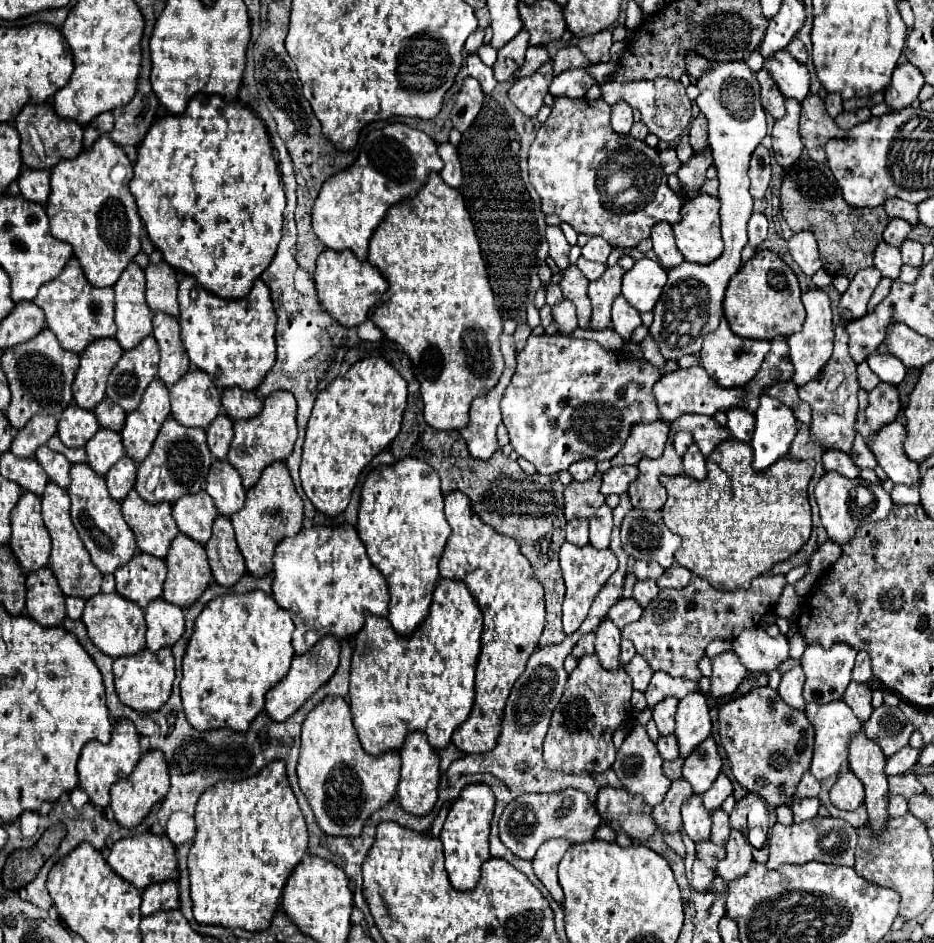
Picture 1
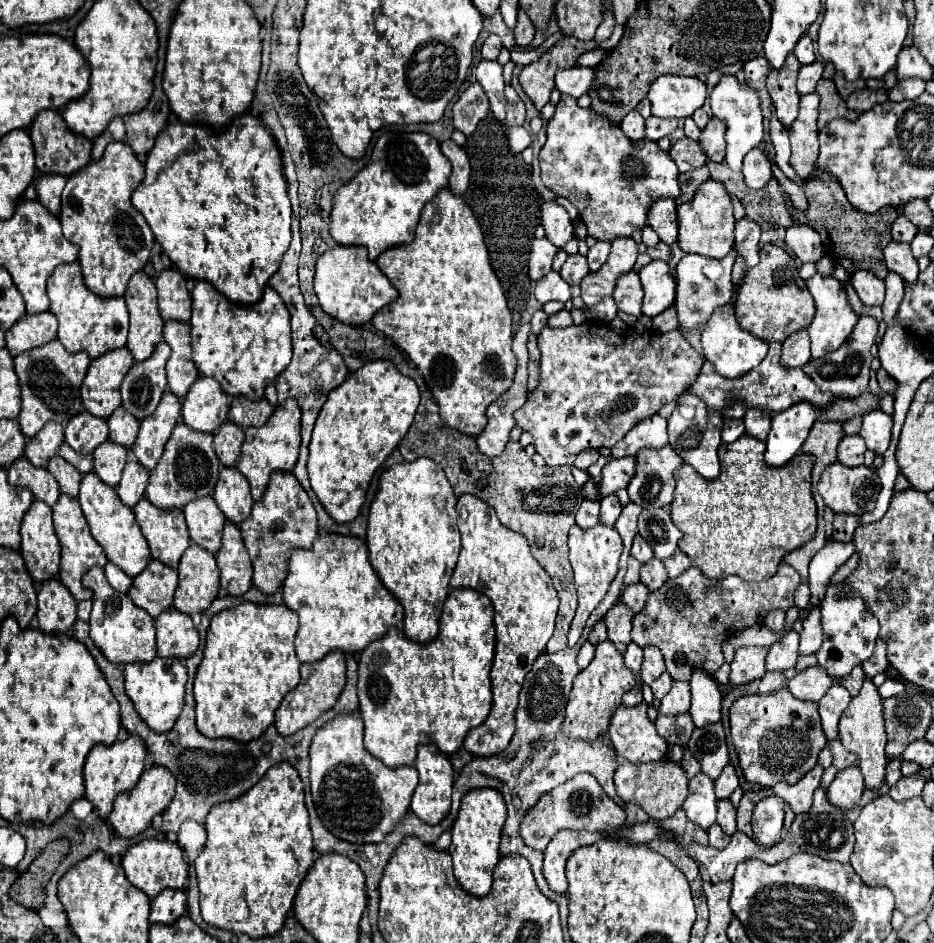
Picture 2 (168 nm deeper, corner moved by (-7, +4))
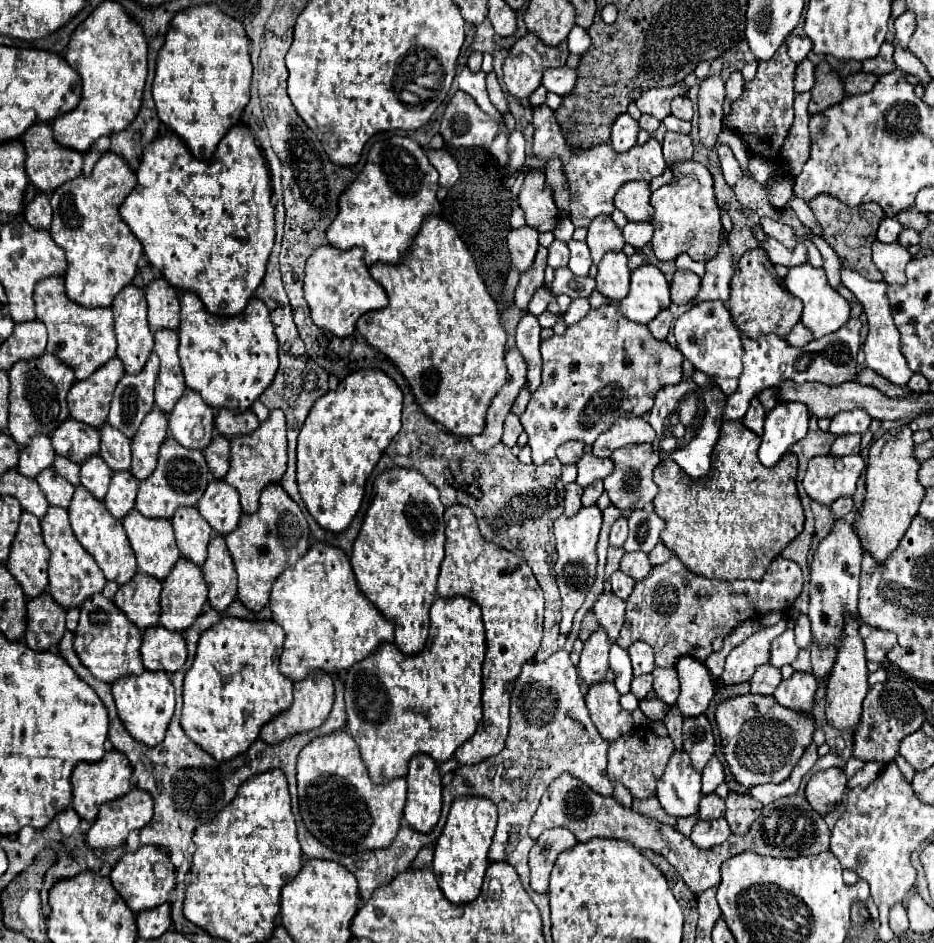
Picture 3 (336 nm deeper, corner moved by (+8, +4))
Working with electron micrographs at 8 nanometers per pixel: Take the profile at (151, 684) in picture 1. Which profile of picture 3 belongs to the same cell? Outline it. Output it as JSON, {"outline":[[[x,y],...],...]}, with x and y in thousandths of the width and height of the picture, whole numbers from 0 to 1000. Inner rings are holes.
{"outline":[[[155,709],[151,716],[134,716],[127,718],[121,726],[121,741],[125,745],[127,762],[132,765],[134,773],[151,788],[168,790],[177,782],[177,773],[183,765],[185,752],[187,752],[187,735],[181,714],[162,714]]]}

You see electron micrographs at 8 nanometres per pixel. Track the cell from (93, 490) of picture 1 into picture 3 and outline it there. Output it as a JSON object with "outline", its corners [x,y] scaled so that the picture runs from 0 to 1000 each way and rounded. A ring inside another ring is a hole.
{"outline":[[[85,514],[85,516],[80,516],[78,531],[76,531],[72,542],[74,542],[76,559],[78,559],[78,565],[80,565],[82,574],[100,589],[100,593],[104,595],[104,599],[108,601],[112,612],[117,616],[125,616],[130,620],[140,616],[140,612],[147,608],[145,586],[142,586],[142,582],[136,574],[136,567],[134,567],[134,561],[132,561],[130,552],[119,548],[119,544],[112,540],[110,531],[102,529],[89,514]]]}

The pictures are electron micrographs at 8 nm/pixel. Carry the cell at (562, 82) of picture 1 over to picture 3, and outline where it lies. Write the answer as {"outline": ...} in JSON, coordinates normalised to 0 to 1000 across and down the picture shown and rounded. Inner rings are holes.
{"outline":[[[607,69],[596,73],[584,73],[581,77],[581,92],[596,101],[607,101],[616,92],[616,86],[618,86],[616,75],[609,73]]]}

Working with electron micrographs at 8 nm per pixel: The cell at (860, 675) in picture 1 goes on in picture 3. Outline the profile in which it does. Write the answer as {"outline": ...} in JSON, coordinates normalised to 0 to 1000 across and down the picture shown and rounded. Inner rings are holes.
{"outline":[[[930,663],[920,665],[920,673],[926,684],[926,699],[943,703],[948,699],[948,692],[956,686],[956,671],[943,671],[941,667],[935,667]]]}

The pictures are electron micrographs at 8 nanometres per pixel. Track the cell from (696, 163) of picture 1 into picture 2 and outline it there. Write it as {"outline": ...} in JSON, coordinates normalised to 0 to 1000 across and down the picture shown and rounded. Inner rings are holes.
{"outline":[[[760,126],[756,137],[749,143],[749,152],[760,171],[775,171],[777,154],[775,154],[775,128]]]}

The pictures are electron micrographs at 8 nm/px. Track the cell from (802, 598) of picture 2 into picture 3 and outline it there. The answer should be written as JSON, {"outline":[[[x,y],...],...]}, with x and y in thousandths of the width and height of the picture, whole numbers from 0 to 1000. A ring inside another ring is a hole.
{"outline":[[[838,654],[830,665],[806,671],[793,684],[789,684],[776,699],[776,712],[772,716],[776,726],[787,726],[802,722],[808,707],[823,701],[823,684],[843,667],[843,656]]]}

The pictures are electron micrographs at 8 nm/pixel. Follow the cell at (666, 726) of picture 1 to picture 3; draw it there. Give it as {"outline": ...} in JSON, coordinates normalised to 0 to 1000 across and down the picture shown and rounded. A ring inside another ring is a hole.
{"outline":[[[701,707],[699,709],[699,733],[706,743],[723,748],[727,739],[727,720],[725,720],[723,709]]]}

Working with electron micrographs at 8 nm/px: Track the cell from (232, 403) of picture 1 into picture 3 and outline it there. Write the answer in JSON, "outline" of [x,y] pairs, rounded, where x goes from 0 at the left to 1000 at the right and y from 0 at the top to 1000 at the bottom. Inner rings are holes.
{"outline":[[[234,434],[232,442],[230,442],[230,455],[241,463],[269,459],[271,455],[275,455],[275,451],[277,451],[277,444],[269,434],[264,434],[264,436]]]}

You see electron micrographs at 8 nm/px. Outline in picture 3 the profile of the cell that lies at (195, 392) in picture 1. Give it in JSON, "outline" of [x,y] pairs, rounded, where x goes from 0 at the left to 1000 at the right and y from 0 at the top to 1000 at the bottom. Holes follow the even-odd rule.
{"outline":[[[200,413],[181,438],[181,457],[187,468],[202,476],[219,476],[228,466],[230,434],[224,432],[215,417]]]}

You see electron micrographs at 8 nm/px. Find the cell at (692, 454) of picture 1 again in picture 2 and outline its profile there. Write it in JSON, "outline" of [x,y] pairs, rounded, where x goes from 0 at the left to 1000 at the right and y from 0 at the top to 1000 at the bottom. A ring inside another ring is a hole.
{"outline":[[[730,417],[724,423],[724,434],[715,444],[715,463],[717,463],[715,470],[719,470],[719,476],[724,476],[724,480],[732,487],[732,491],[741,493],[754,508],[767,508],[771,504],[769,472],[773,470],[771,463],[773,449],[775,449],[773,438],[758,438],[758,434],[754,434],[754,425],[741,421],[739,417]]]}

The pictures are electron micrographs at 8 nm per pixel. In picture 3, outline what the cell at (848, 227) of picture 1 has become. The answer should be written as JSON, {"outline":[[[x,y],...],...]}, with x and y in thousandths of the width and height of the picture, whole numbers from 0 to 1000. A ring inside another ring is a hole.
{"outline":[[[875,207],[866,213],[866,220],[877,234],[881,243],[881,253],[892,262],[892,266],[898,270],[900,277],[913,287],[918,287],[922,294],[928,294],[930,298],[943,298],[945,292],[937,285],[933,277],[933,258],[937,256],[937,247],[941,241],[941,234],[945,232],[945,222],[939,215],[926,215],[922,220],[905,220],[900,213],[896,213],[890,207]]]}

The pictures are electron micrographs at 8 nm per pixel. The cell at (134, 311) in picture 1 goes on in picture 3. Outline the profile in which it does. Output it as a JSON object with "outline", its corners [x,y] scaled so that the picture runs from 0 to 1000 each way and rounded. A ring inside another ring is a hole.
{"outline":[[[136,302],[121,317],[121,334],[123,334],[123,355],[125,355],[125,379],[132,383],[136,396],[149,396],[164,372],[164,353],[157,347],[157,319],[149,304]]]}

